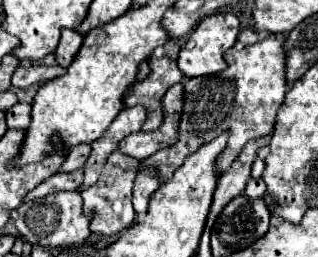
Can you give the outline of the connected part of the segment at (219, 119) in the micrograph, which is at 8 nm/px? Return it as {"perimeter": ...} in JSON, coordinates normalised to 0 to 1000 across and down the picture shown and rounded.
{"perimeter":[[[849,136],[792,183],[730,183],[704,206],[704,237],[717,245],[704,276],[591,307],[579,323],[579,416],[560,494],[560,549],[447,626],[440,665],[484,650],[491,696],[522,712],[597,595],[616,595],[642,556],[679,541],[686,525],[717,518],[717,564],[679,619],[686,681],[698,681],[748,619],[780,549],[855,525],[868,432],[906,346],[893,307],[887,167],[893,136]]]}

